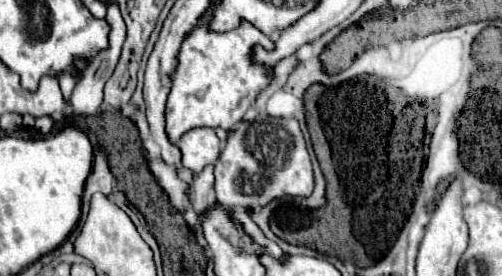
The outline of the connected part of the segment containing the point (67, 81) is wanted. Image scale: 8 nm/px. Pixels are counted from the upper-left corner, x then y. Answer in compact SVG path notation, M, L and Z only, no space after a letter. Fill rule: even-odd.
M64 73L64 75L58 77L58 81L60 81L60 87L62 87L64 99L68 101L70 95L72 95L72 89L74 89L74 85L76 85L76 77L74 77L72 73Z

